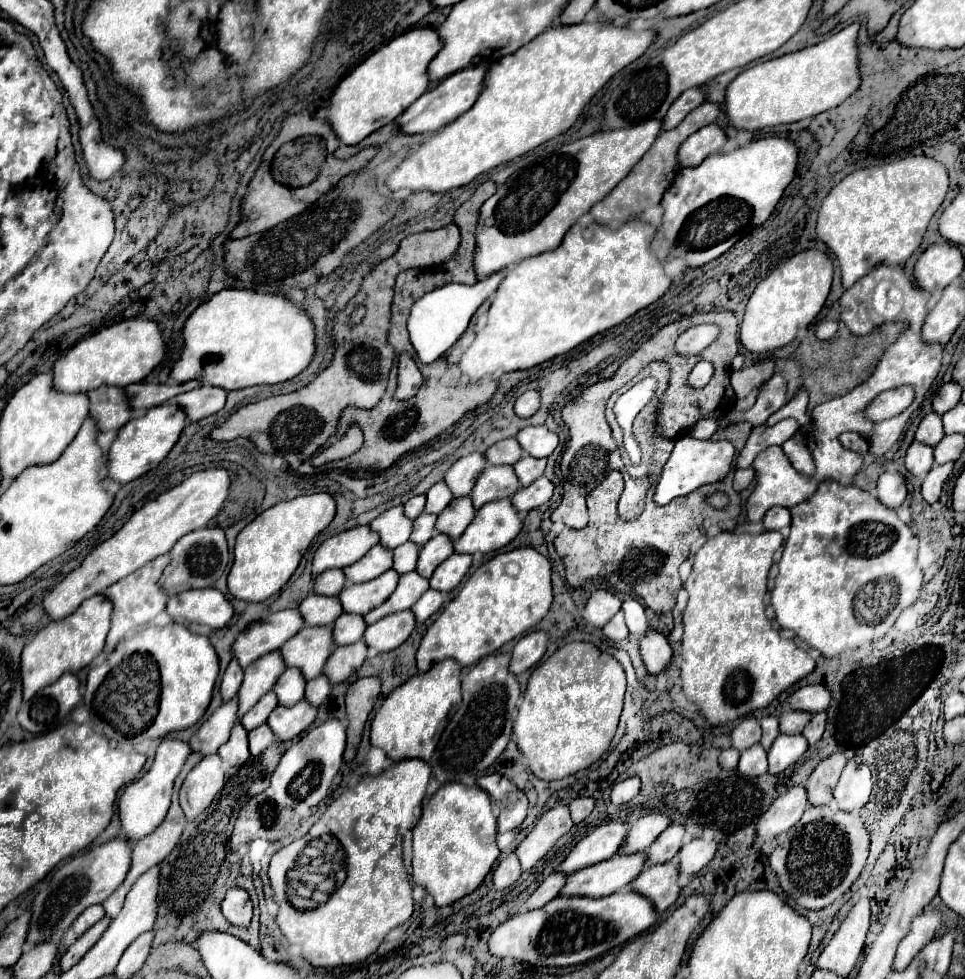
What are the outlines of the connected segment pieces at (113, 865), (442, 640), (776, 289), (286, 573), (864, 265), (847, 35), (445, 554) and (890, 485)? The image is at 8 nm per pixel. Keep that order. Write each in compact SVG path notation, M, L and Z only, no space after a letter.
M115 838L109 844L95 846L89 852L63 864L53 876L47 888L39 890L31 906L31 924L27 932L27 944L39 944L51 938L59 938L73 920L89 906L101 904L107 896L115 892L119 882L129 872L131 844L123 838Z
M515 548L511 552L497 554L489 562L481 564L469 580L463 584L463 590L445 606L441 616L427 628L419 652L417 652L417 668L419 672L427 672L435 662L441 662L445 658L457 660L461 666L471 666L483 656L493 654L497 648L501 648L505 642L513 640L515 636L521 636L529 628L533 628L537 622L543 620L543 616L549 612L549 606L553 602L551 594L551 562L539 554L535 548Z
M815 248L803 250L779 264L751 294L741 324L741 344L755 354L789 344L801 328L821 312L833 282L831 258Z
M331 494L297 496L287 502L279 502L261 512L249 522L237 536L233 550L233 566L227 578L229 592L247 602L263 602L271 598L297 570L311 540L325 530L335 518L335 498Z
M907 156L891 164L861 168L833 186L819 210L817 236L837 256L843 286L851 288L879 264L903 264L919 248L947 188L945 166L927 156Z
M853 22L819 44L759 62L741 72L727 88L729 124L743 130L799 122L845 102L861 84L859 36L861 22Z
M435 534L419 552L419 560L417 560L417 572L423 578L431 578L431 574L435 572L435 568L453 554L453 542L451 538L447 538L445 534Z
M897 472L881 474L877 480L877 498L889 508L899 508L907 498L905 478Z

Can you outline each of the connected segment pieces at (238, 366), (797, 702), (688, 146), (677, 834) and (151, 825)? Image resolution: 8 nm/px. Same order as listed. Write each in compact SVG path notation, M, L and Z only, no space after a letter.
M227 288L213 294L207 302L203 302L185 322L183 338L185 348L181 358L173 364L171 378L177 382L199 380L203 384L219 386L225 390L291 380L311 364L315 354L315 324L303 308L299 308L289 296L261 294L257 290L245 288Z
M821 684L801 686L799 690L795 690L793 694L787 696L787 704L793 710L803 710L803 712L811 712L811 714L827 710L829 702L831 702L831 694Z
M709 124L689 136L679 148L681 166L699 166L709 154L715 154L727 142L727 134L719 124Z
M671 824L667 830L663 830L663 834L659 834L659 838L645 852L647 866L673 860L683 846L683 836L685 828L681 824Z
M163 740L157 748L157 756L153 766L145 776L125 786L121 798L119 798L119 820L121 820L121 834L131 842L139 842L139 838L145 838L151 834L165 818L171 802L173 792L173 780L181 772L187 756L191 754L191 748L187 748L187 742L181 740Z

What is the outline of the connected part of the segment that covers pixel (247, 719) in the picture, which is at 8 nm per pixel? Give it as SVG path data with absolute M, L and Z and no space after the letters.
M267 692L243 718L241 718L241 724L247 732L251 732L253 728L261 726L267 722L269 714L273 712L273 708L277 706L277 696L273 692Z

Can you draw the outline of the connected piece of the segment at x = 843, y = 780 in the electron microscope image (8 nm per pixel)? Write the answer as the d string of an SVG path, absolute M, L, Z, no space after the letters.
M849 760L833 792L835 804L845 812L859 812L869 800L871 786L871 770L865 764Z

